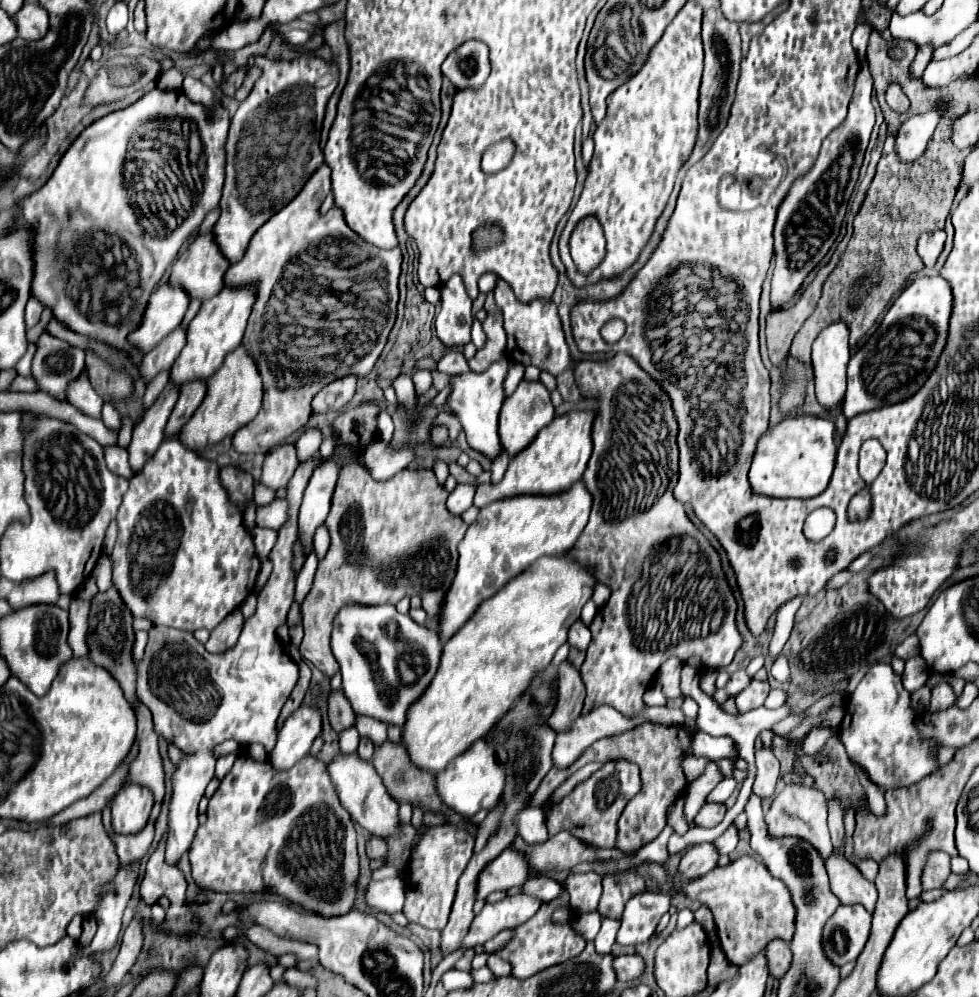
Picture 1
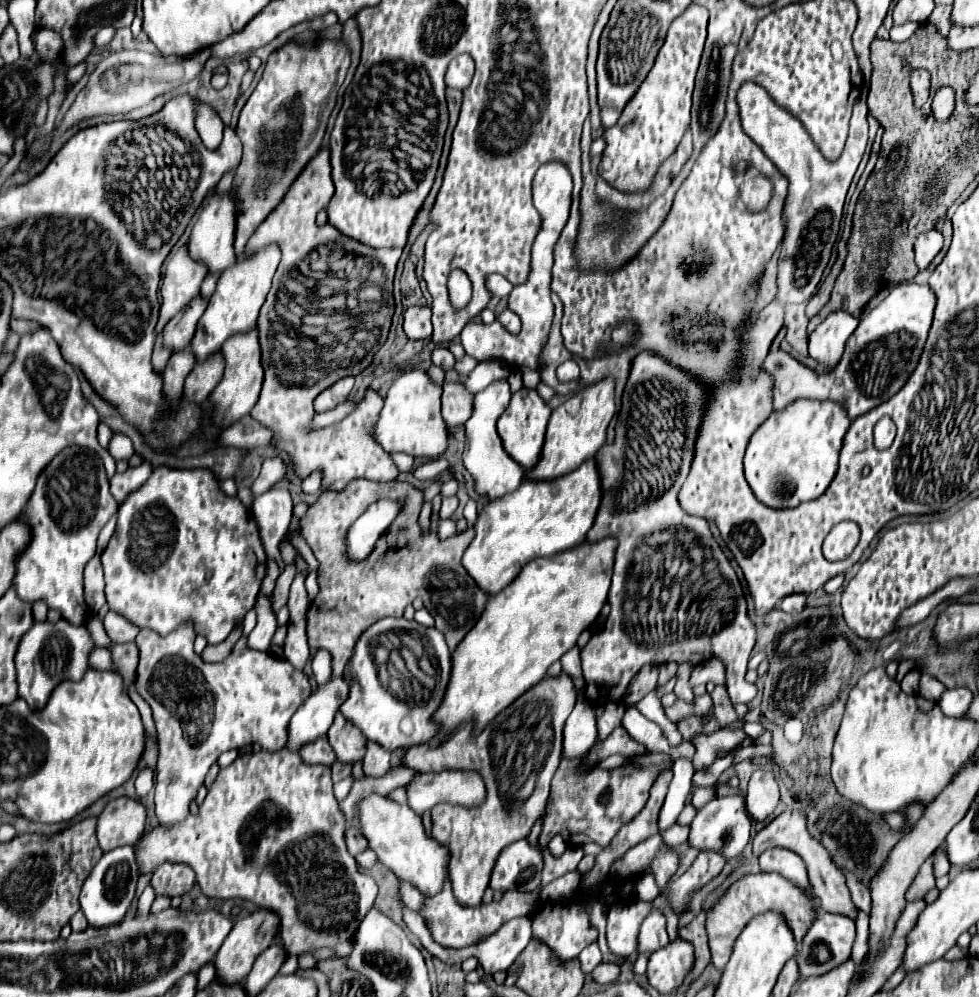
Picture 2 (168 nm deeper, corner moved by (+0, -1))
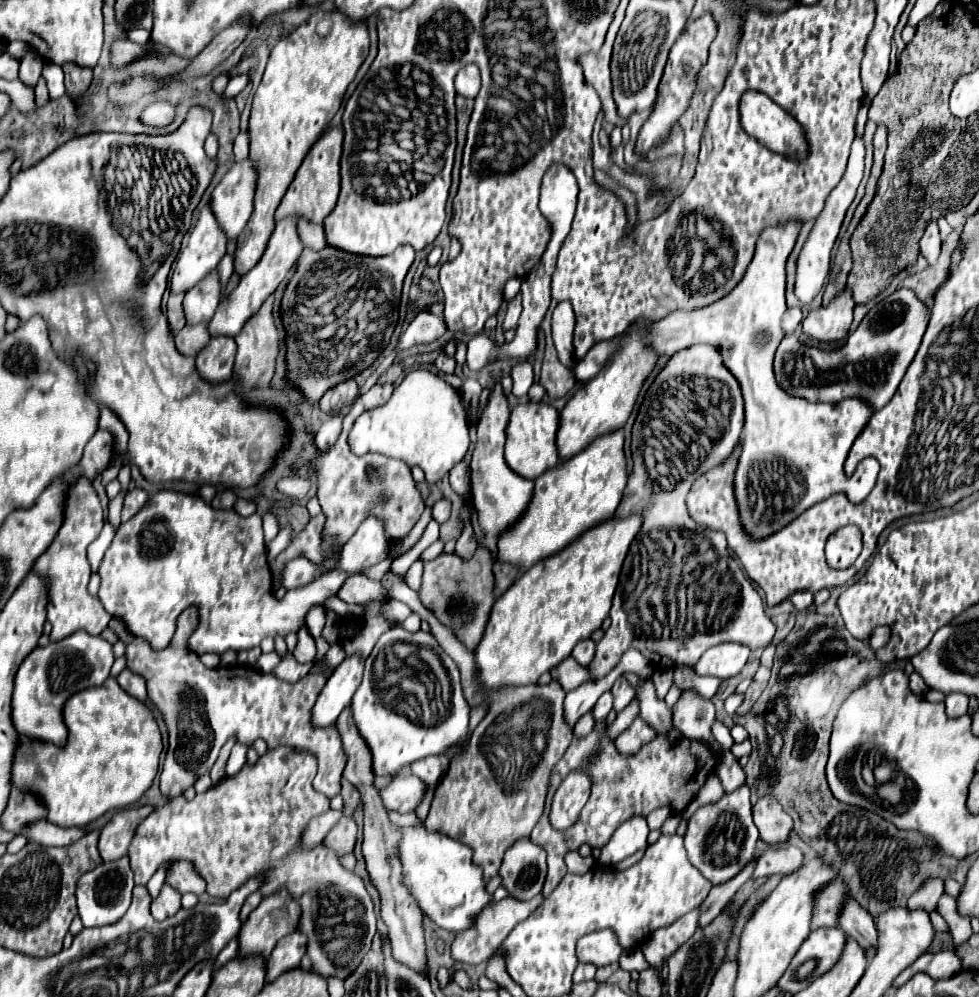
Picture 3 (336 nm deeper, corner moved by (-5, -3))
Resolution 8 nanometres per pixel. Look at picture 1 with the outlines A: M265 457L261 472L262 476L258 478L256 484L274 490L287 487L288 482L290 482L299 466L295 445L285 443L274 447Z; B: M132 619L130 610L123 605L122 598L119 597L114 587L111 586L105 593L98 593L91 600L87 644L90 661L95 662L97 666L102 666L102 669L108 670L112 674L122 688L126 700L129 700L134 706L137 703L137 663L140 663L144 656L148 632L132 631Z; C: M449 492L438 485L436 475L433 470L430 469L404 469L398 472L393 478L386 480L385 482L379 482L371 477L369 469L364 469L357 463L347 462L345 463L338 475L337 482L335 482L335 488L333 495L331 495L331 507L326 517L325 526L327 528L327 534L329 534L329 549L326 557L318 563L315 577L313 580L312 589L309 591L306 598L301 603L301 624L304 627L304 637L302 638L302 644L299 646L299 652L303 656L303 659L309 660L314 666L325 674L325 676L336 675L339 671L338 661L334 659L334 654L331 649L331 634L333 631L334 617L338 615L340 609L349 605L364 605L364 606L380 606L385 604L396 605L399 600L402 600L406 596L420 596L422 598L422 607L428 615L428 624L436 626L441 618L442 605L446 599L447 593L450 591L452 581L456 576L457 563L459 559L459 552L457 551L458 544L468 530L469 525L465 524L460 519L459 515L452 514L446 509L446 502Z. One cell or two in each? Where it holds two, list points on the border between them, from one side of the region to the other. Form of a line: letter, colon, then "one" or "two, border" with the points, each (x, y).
A: one
B: two, border (135, 631), (130, 646), (130, 657), (136, 663)
C: one

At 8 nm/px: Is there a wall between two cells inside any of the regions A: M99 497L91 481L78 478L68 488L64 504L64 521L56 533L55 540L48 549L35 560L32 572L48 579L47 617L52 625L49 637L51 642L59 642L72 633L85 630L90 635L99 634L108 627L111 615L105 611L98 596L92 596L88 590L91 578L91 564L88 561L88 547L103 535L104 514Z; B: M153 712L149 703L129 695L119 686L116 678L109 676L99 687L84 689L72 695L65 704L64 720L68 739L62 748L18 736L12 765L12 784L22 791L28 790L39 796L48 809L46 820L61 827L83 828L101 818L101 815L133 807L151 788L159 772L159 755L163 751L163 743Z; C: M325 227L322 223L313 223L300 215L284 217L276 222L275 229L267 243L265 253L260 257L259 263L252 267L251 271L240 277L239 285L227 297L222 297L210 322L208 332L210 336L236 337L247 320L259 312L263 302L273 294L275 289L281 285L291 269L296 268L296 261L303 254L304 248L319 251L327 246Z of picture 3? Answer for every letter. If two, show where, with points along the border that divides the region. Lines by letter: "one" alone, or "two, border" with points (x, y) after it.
A: one
B: one
C: two, border (300, 217), (296, 221), (296, 232), (304, 247)

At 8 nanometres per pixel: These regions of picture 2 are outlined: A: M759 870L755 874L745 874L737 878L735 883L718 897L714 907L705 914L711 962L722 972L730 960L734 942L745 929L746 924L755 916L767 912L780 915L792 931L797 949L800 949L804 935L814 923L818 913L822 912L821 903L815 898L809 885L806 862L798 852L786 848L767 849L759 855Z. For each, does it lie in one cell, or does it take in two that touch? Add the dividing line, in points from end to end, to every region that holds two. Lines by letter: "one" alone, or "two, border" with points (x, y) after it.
A: two, border (760, 871), (775, 872), (800, 887), (808, 895), (817, 913)

